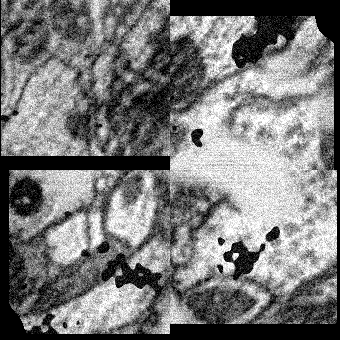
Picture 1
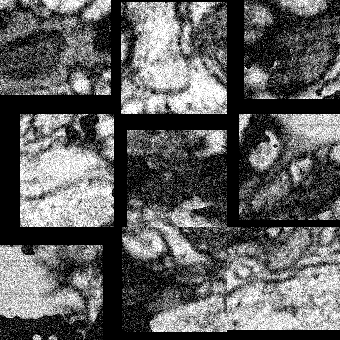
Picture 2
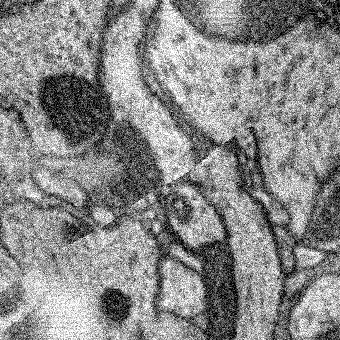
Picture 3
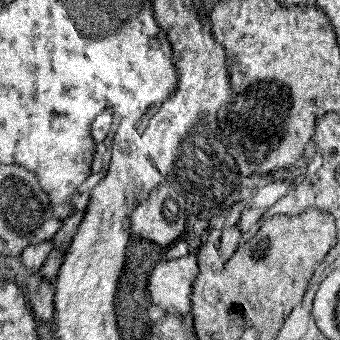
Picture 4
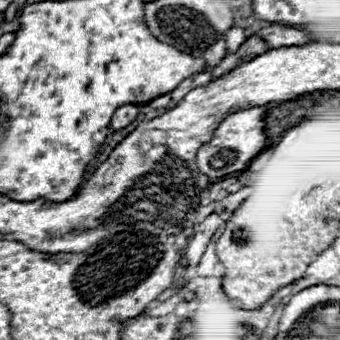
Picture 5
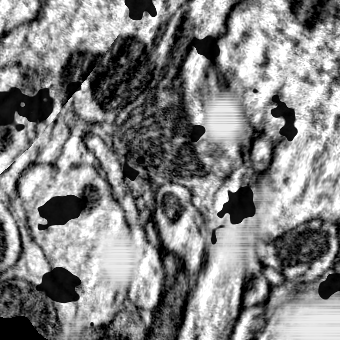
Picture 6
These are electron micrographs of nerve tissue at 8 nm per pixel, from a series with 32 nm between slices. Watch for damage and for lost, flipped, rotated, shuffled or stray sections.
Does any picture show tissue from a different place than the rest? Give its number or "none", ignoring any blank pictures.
2

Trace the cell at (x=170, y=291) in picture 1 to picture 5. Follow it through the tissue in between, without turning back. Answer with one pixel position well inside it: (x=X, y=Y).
(x=236, y=35)

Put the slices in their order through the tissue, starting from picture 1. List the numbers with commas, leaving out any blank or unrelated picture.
1, 3, 4, 5, 6

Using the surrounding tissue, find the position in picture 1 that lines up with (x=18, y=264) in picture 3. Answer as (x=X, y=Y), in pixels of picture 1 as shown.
(x=21, y=96)

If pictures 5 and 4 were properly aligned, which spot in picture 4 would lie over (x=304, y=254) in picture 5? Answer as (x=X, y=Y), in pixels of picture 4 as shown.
(x=280, y=308)

